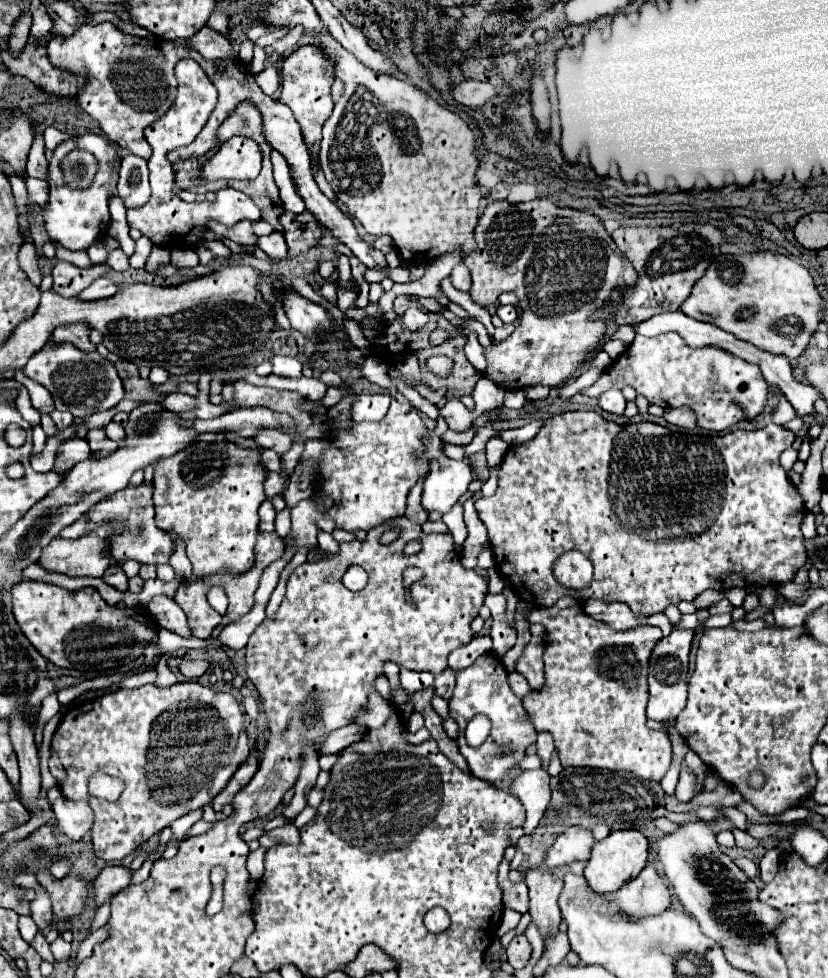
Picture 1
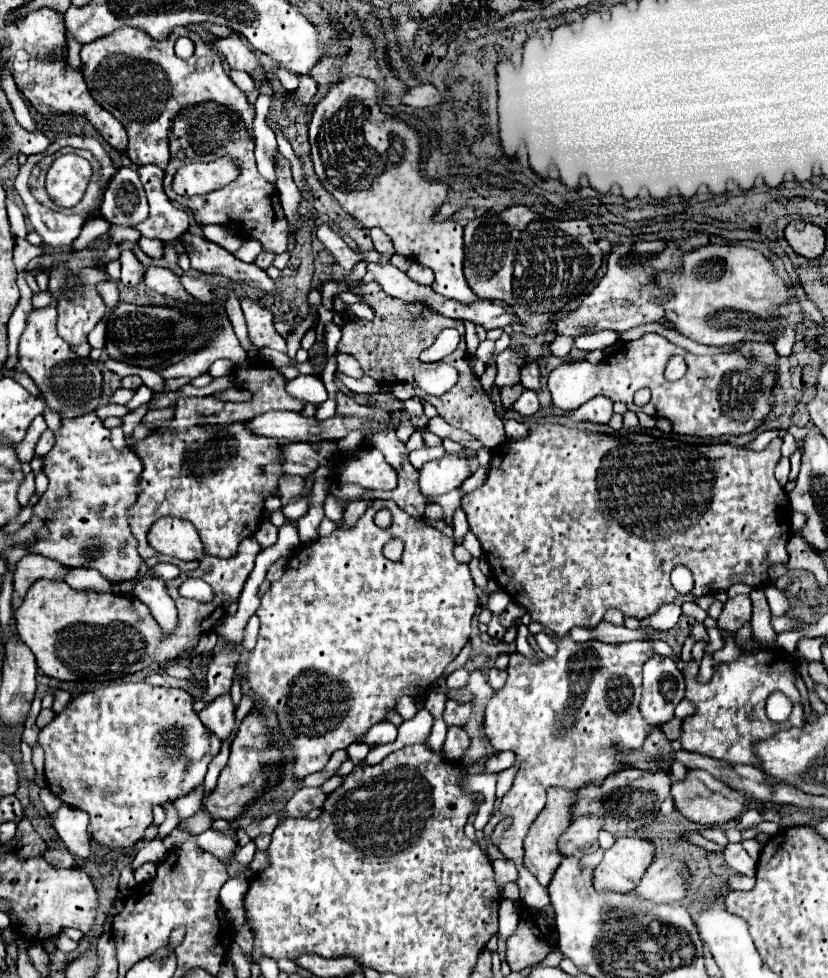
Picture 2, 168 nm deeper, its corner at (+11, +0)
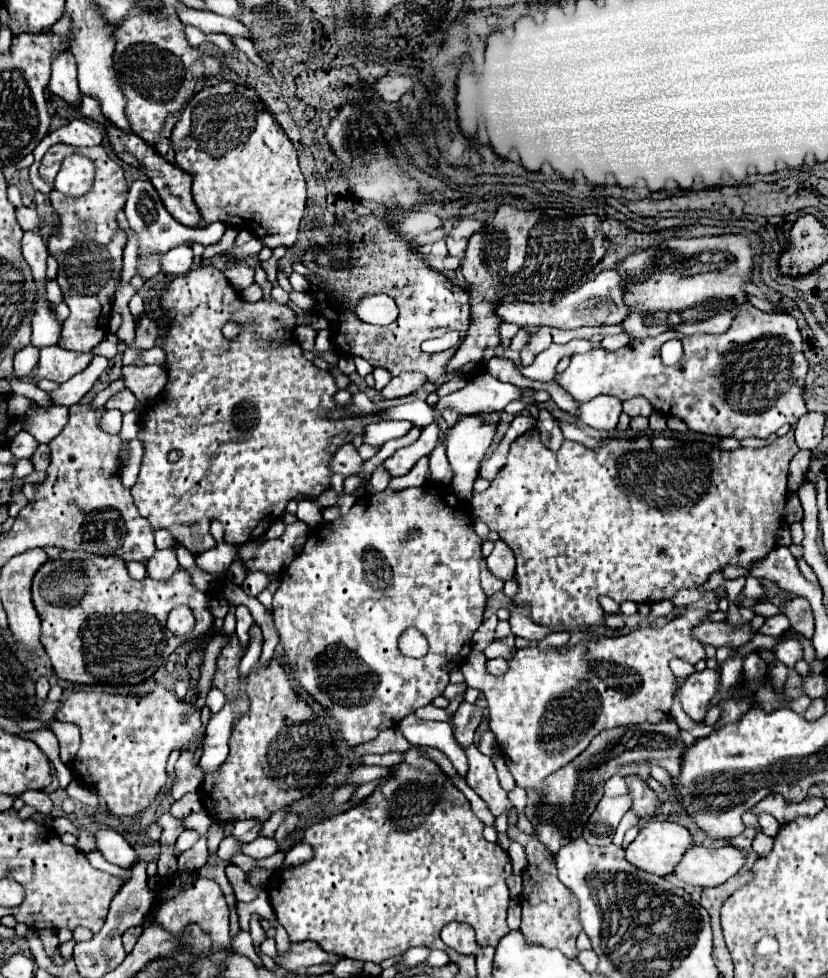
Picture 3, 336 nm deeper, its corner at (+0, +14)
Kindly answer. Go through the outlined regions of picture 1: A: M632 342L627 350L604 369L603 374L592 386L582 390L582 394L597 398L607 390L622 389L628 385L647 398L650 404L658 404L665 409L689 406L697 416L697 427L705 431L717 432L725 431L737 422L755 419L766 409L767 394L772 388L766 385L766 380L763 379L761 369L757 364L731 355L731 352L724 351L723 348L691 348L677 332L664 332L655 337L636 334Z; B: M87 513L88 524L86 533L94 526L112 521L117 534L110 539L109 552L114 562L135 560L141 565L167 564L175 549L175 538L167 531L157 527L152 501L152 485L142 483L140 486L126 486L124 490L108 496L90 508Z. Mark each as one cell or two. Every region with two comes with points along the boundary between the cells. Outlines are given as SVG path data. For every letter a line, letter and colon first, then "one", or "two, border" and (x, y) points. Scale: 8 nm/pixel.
A: one
B: one

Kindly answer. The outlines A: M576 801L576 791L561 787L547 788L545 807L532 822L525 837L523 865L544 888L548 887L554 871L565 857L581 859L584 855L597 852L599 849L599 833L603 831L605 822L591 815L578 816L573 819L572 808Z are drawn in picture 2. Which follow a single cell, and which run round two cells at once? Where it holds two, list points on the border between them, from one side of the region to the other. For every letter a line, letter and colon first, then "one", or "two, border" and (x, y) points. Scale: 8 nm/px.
A: two, border (573, 819), (558, 841), (559, 852), (564, 857)

